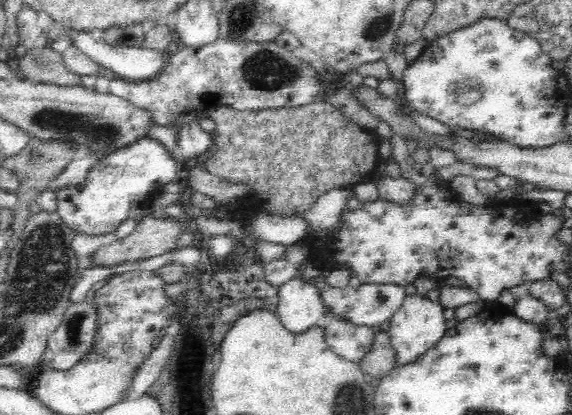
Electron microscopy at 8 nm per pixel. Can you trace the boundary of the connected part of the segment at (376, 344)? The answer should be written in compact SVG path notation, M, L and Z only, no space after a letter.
M380 331L374 335L371 347L358 363L368 378L383 378L394 367L395 350L389 332Z

